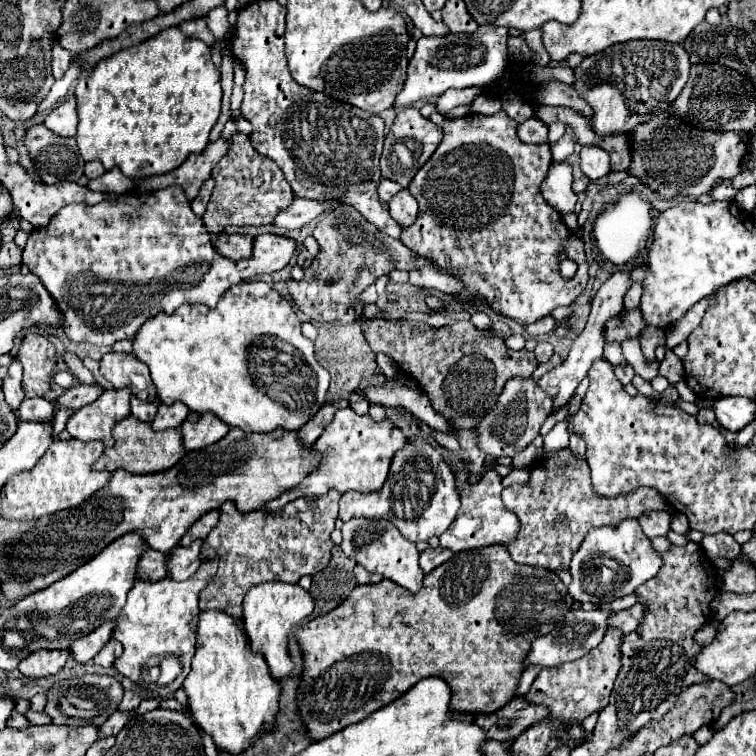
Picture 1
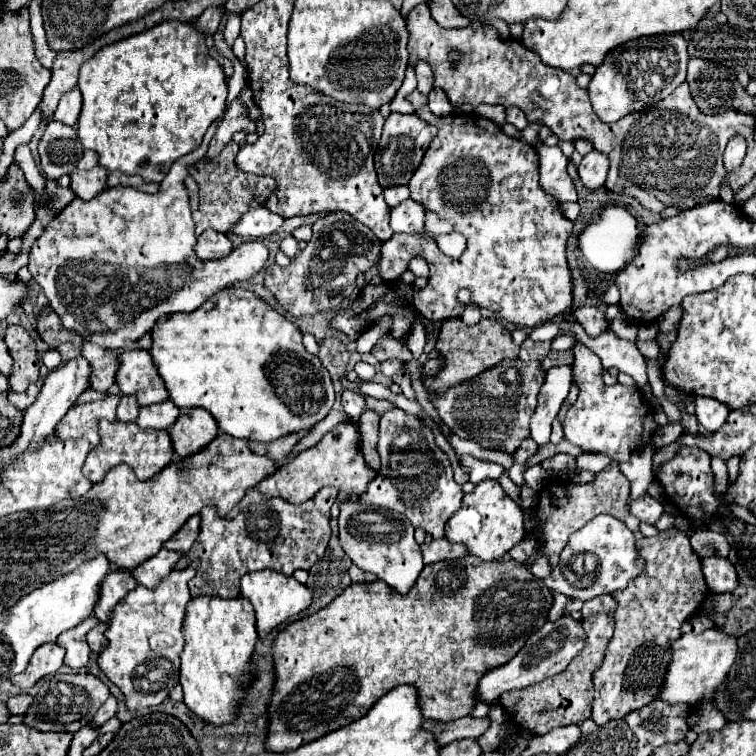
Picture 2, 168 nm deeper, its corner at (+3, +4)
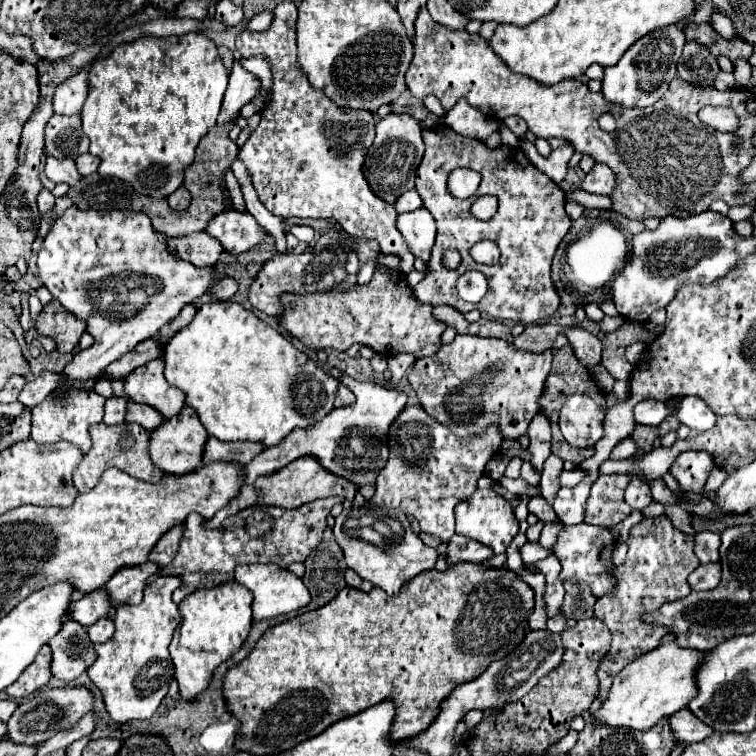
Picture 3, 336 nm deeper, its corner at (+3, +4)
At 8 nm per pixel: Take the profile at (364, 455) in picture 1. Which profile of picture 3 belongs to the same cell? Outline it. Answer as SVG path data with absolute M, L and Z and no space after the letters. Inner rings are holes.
M305 455L305 457L295 459L293 463L289 463L281 471L275 471L273 475L259 477L253 485L245 485L241 489L237 501L239 501L241 507L261 505L263 503L263 505L279 505L279 507L285 507L285 509L293 509L293 507L299 507L299 505L305 505L305 503L311 503L315 499L329 497L329 495L339 495L343 499L353 501L355 495L357 495L357 487L349 479L339 477L339 475L333 475L331 471L327 471L319 463L317 457Z

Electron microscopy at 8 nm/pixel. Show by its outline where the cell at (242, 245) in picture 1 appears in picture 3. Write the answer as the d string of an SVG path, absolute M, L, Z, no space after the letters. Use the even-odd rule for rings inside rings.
M209 233L173 237L173 239L169 239L169 247L175 249L181 259L191 261L197 267L215 265L219 255L223 253L221 243L215 237L211 237Z

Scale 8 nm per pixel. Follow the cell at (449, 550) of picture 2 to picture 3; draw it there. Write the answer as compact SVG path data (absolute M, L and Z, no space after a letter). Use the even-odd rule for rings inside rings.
M453 535L453 539L447 543L447 565L463 563L463 561L485 561L493 555L489 547L483 543L477 543L473 539L465 539L461 535Z

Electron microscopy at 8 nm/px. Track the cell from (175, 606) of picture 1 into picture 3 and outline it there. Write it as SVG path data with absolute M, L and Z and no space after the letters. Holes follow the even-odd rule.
M159 575L157 579L153 579L145 587L145 595L143 595L143 601L139 605L121 603L121 607L117 607L115 617L113 617L115 635L107 643L95 645L97 659L87 669L87 673L89 673L91 681L103 691L107 711L109 711L111 719L117 721L117 723L127 723L127 721L133 721L133 719L149 719L157 711L157 709L149 709L149 701L155 701L157 703L155 707L159 707L161 699L169 691L169 683L175 677L175 667L173 667L171 655L169 655L169 643L173 639L175 627L179 625L179 607L171 599L171 595L177 587L181 587L181 583L183 583L183 579L173 577L173 575Z

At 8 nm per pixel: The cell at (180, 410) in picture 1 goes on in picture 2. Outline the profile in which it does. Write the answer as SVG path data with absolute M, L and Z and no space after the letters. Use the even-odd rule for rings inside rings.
M163 401L155 405L147 405L139 409L137 425L143 429L163 429L167 431L177 421L179 409L173 405L173 401Z

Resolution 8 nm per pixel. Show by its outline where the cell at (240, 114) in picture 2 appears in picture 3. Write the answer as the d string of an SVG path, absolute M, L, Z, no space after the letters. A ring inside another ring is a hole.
M235 63L229 75L229 87L225 91L225 99L223 99L223 109L219 113L217 125L229 125L233 123L241 109L255 97L259 95L259 81L253 73L245 71L241 67L241 63Z

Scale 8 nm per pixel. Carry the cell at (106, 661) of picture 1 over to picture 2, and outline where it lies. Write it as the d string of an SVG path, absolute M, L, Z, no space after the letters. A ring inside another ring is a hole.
M99 623L97 627L93 627L91 631L89 631L89 635L87 635L87 643L89 643L89 647L91 647L91 651L93 651L93 657L97 657L97 653L107 645L107 641L105 641L105 623Z

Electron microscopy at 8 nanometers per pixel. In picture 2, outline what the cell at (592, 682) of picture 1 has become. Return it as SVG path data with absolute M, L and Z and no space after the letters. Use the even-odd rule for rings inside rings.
M613 613L589 615L583 619L583 627L585 627L585 647L581 649L581 655L577 655L561 675L553 675L533 687L525 687L519 691L513 689L501 695L501 705L513 719L515 727L529 729L535 735L545 735L555 727L565 727L571 723L579 725L591 717L591 701L593 701L591 675L601 665L605 657L605 649L613 637L613 629L615 629Z

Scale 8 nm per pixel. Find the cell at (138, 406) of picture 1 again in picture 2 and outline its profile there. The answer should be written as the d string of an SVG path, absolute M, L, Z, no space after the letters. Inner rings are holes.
M123 395L119 405L117 405L117 421L135 421L139 415L139 405L137 399Z

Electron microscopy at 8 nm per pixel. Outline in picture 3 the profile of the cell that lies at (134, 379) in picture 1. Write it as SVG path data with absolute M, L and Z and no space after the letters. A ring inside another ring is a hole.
M153 359L135 371L131 371L125 379L125 393L135 403L145 403L163 413L165 419L177 415L185 405L185 393L169 387L163 377L163 359Z

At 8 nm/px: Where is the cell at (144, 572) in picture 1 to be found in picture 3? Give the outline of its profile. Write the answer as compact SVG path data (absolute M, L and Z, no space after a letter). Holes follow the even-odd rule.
M97 589L87 593L79 601L73 601L73 607L69 607L69 613L73 621L89 627L99 619L109 617L113 613L113 603L105 589Z

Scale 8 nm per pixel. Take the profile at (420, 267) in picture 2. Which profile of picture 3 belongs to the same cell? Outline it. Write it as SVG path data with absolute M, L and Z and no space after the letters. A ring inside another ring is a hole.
M419 207L417 211L401 213L397 217L397 229L401 231L415 259L421 259L427 263L431 257L431 247L435 243L435 233L437 233L433 215L425 207Z

